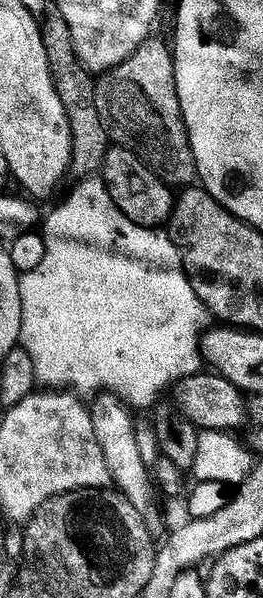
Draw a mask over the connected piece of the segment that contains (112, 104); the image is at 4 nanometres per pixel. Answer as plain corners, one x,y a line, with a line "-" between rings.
150,36
130,58
123,60
113,70
106,70
96,79
97,107
99,116
109,133
113,146
122,146
124,150
131,151
139,160
143,160
158,174
170,188
189,188
198,181
197,161
195,152
191,148
189,129
183,116
183,108
179,104
179,92
175,80
173,67
173,54
168,45
165,46

